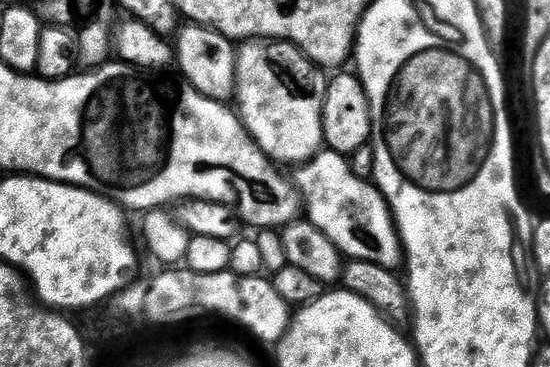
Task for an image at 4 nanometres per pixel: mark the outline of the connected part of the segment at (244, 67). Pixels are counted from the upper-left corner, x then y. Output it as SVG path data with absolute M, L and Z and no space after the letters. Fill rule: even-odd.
M244 40L239 43L234 106L253 142L269 159L277 163L303 164L316 157L325 145L326 77L325 71L311 59L303 59L298 66L290 64L286 50L287 43L279 40Z

